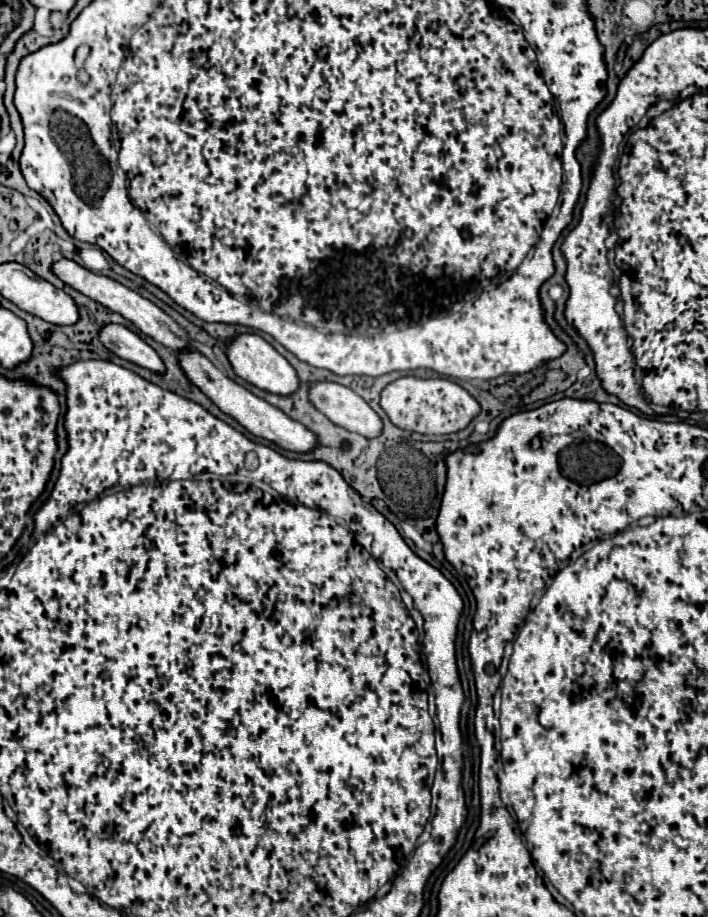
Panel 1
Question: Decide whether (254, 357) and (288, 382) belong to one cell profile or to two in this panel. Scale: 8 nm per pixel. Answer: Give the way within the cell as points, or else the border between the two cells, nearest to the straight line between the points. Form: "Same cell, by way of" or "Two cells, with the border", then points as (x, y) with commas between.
Same cell, by way of (258, 364)

